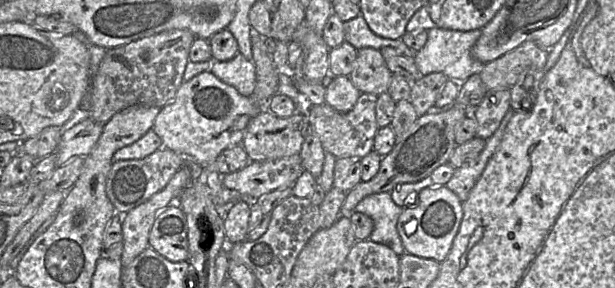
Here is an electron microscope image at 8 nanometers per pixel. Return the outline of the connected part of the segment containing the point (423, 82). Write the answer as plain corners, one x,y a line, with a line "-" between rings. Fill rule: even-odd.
434,72
422,76
416,82
412,83
410,102
419,116
432,111
435,108
435,102
442,91
448,77
441,72

